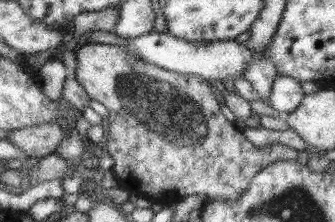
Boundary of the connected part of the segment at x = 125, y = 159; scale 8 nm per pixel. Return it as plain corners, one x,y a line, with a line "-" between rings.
77,41
74,46
76,55
76,81
82,86
82,89
88,94
92,101
98,101
100,105
104,105
104,109
108,111
108,145
107,153
112,158
113,165
111,172
117,179
119,186
124,190
125,194
134,193
136,196
142,196
151,202
159,202
162,204
174,204
180,198
185,198
187,195
198,195
207,199
222,199
232,200
239,199
241,193
246,191
250,185
251,179
269,163
274,160
295,160
296,150
280,145
280,143
272,143
264,147
257,148
246,141
242,136
237,124
228,122
222,114
218,102
210,92
208,82
194,75
178,75
172,71
165,71
146,61
142,61
140,57
128,53
126,49
122,49
119,45
101,45
92,42

